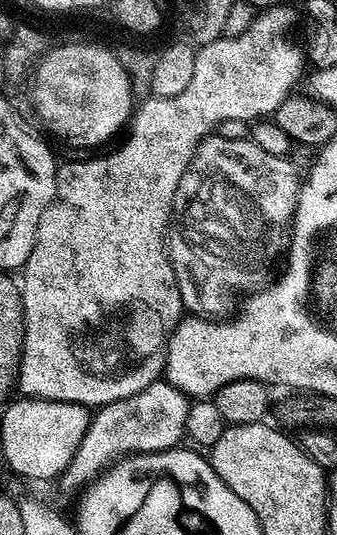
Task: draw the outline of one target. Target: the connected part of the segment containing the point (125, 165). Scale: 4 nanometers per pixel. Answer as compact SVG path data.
M252 25L245 34L237 37L220 37L214 43L201 45L196 49L194 59L194 75L190 79L186 91L182 95L173 97L147 98L144 106L135 110L130 121L132 130L128 138L117 147L113 153L105 157L92 157L89 161L68 161L59 166L56 171L56 197L42 211L38 219L38 231L34 239L34 247L30 251L30 259L26 259L22 276L24 281L20 285L20 298L24 301L24 354L20 357L20 371L18 374L18 389L24 397L36 397L39 401L69 401L89 407L101 407L112 404L116 400L126 399L143 388L150 387L155 381L165 376L168 364L168 341L172 338L186 310L179 295L175 271L169 257L169 246L166 244L166 234L170 229L170 218L173 216L172 200L178 191L178 183L192 162L196 149L219 127L223 121L250 121L267 118L275 114L276 108L289 96L284 94L284 85L289 85L292 73L284 73L284 77L272 77L272 81L280 81L280 85L268 85L268 61L276 65L276 57L260 57L260 25Z

